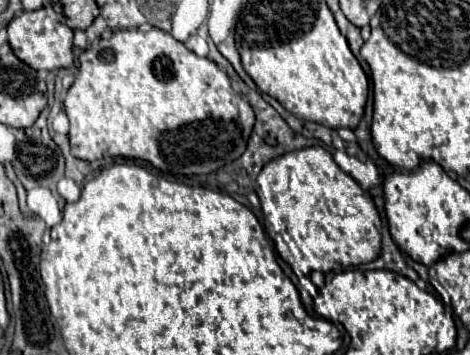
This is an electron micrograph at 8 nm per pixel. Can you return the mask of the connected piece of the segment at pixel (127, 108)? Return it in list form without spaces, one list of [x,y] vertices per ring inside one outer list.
[[[137,28],[115,30],[109,38],[101,38],[85,50],[79,56],[79,70],[63,106],[71,122],[69,140],[73,156],[81,160],[99,160],[105,156],[139,158],[163,172],[185,176],[211,174],[227,162],[237,160],[247,148],[255,124],[249,102],[233,92],[229,76],[215,62],[193,54],[183,42],[159,28],[151,28],[149,32]]]

